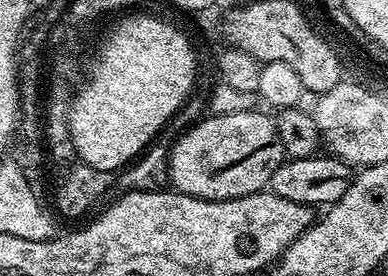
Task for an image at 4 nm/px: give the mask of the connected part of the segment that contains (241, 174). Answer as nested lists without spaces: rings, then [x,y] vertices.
[[[257,109],[227,115],[207,114],[179,135],[168,149],[169,184],[173,190],[197,199],[224,201],[261,191],[286,155],[277,122]]]

